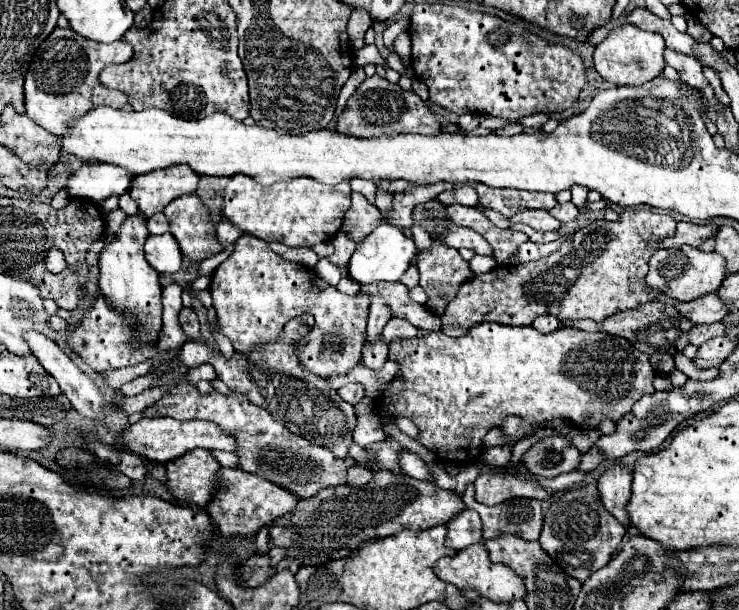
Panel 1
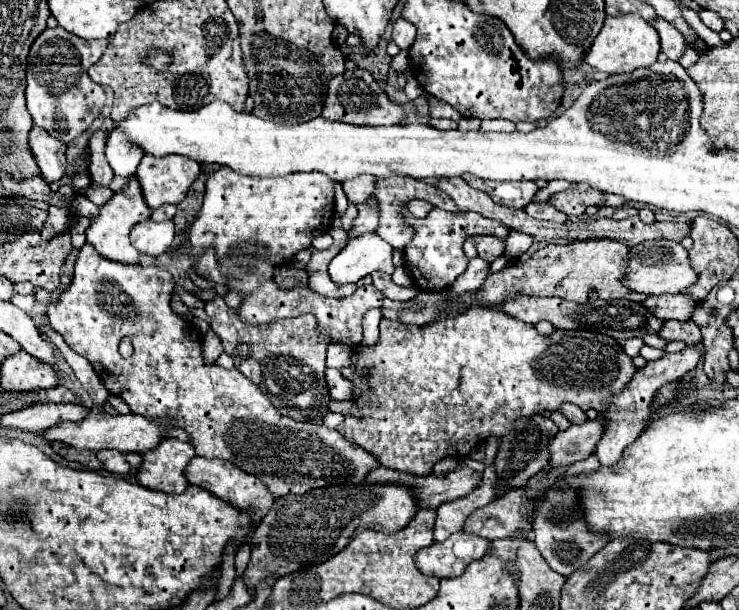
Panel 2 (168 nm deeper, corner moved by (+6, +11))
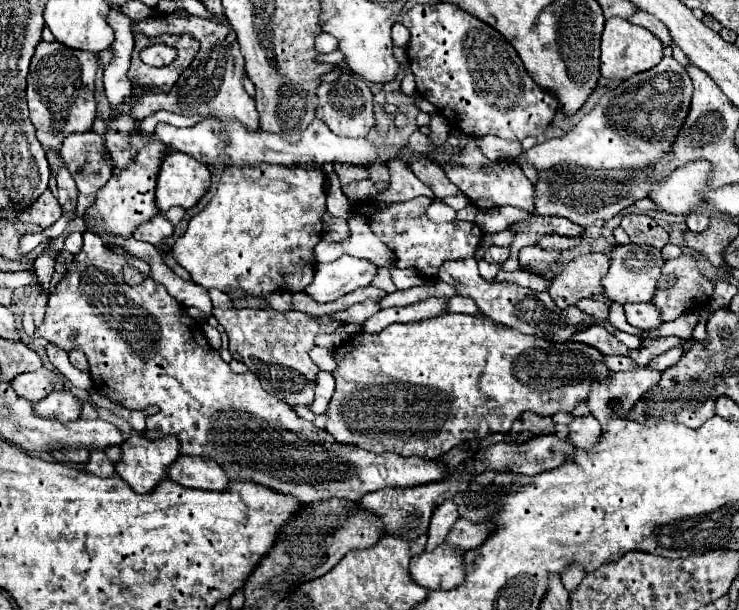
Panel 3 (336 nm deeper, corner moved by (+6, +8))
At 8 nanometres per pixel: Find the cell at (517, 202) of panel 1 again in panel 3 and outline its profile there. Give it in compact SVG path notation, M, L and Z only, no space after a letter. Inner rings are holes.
M437 112L431 114L431 132L429 132L429 140L435 144L433 150L427 152L427 156L441 164L447 178L481 210L489 210L489 208L499 208L499 206L515 206L521 210L527 210L529 214L533 214L533 184L527 180L527 176L523 174L523 170L517 164L492 164L482 152L477 148L477 144L471 140L463 148L460 154L451 155L443 152L441 145L446 142L450 132L450 126L446 118L439 116ZM492 164L491 172L485 172L482 166Z

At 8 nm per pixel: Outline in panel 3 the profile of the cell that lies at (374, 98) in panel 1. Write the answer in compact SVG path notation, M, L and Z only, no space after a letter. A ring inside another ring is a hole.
M341 74L335 82L327 84L321 82L317 88L317 118L323 120L331 132L339 136L351 136L351 138L363 138L371 132L375 126L375 116L373 116L373 94L363 78L357 74Z

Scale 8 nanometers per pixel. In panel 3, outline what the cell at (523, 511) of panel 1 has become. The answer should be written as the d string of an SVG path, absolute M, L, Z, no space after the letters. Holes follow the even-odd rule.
M459 518L455 526L451 526L451 532L447 534L447 544L453 546L455 552L467 552L477 546L481 546L487 536L491 534L493 524L471 524L469 520Z

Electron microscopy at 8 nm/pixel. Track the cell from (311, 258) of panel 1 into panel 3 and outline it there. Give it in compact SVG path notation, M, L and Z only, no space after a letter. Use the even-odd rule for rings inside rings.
M329 212L323 214L323 238L331 242L341 242L349 238L349 226L343 218L331 218Z

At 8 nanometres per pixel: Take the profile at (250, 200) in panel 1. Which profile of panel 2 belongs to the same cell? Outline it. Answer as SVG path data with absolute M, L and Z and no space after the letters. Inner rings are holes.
M221 167L215 173L211 173L211 177L207 179L205 199L189 231L189 241L193 245L195 257L203 255L203 251L213 245L217 249L219 259L223 255L229 255L233 251L233 245L237 245L239 241L259 241L267 245L273 265L289 265L291 257L297 251L307 249L317 235L327 233L331 229L333 211L335 211L335 181L325 177L323 173L315 173L315 171L291 173L285 177L261 179L261 177L245 177L245 175L235 173L229 167Z

